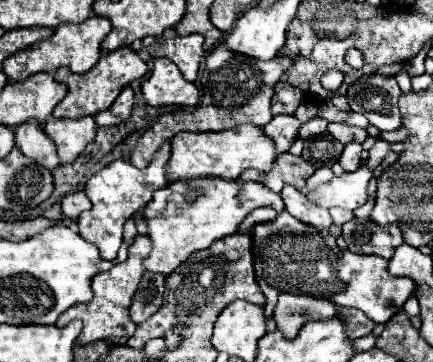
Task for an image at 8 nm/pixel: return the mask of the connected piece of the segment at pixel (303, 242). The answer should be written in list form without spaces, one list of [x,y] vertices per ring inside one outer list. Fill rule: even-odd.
[[[287,211],[279,213],[279,217],[273,221],[253,225],[251,233],[255,279],[267,299],[267,317],[271,317],[275,309],[277,295],[291,291],[293,295],[327,299],[337,307],[361,309],[375,323],[385,323],[415,291],[415,283],[411,279],[391,277],[387,271],[387,261],[379,259],[377,255],[357,255],[351,251],[341,251],[341,255],[331,253],[331,247],[325,245],[325,237],[319,229],[301,223]]]

